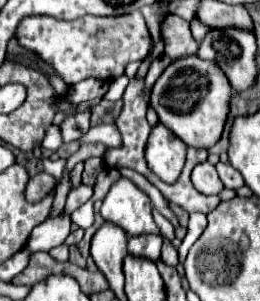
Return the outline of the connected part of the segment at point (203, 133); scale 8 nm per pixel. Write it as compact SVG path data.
M196 55L172 61L150 93L150 107L158 113L162 125L178 135L188 147L212 147L224 129L230 103L230 83L214 61L202 61Z

